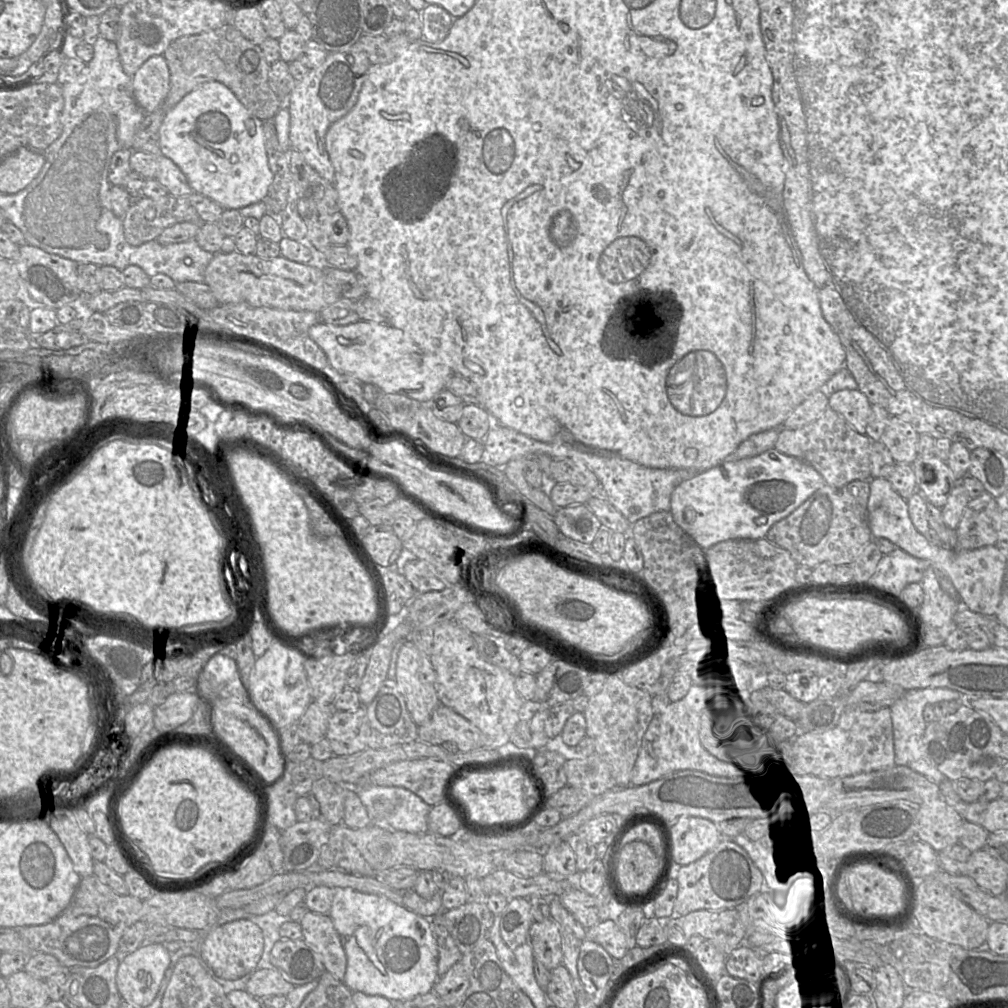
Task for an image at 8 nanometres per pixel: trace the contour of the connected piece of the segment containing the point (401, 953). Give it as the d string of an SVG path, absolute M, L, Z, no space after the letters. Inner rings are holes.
M350 887L334 888L333 901L328 915L344 947L347 967L342 982L350 990L382 996L393 1002L411 1000L433 991L439 979L438 948L430 920L385 896L360 892Z

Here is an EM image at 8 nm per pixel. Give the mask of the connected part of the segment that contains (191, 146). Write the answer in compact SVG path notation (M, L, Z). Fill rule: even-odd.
M209 81L165 113L157 141L161 154L181 169L195 193L212 199L224 209L239 210L262 202L273 181L265 122L246 109L224 84Z

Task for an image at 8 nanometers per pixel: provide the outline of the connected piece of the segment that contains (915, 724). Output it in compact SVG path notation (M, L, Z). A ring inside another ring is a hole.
M925 688L906 691L903 696L889 706L892 720L895 765L907 766L937 785L944 781L944 775L937 770L931 760L923 753L923 735L928 724L923 717L923 711L927 705L941 701L957 701L968 706L968 704L971 704L970 700L974 699L968 699L963 694L947 688Z

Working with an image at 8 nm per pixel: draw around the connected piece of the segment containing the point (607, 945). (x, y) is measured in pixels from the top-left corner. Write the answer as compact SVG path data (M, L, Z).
M602 920L587 929L586 940L602 946L615 959L621 959L629 950L629 939L614 920Z

